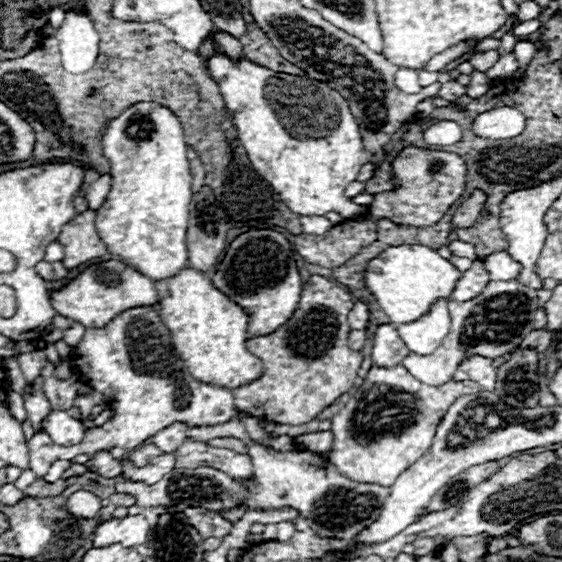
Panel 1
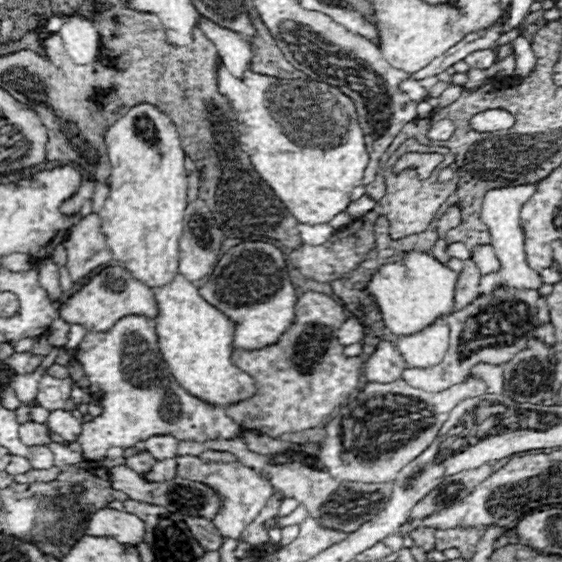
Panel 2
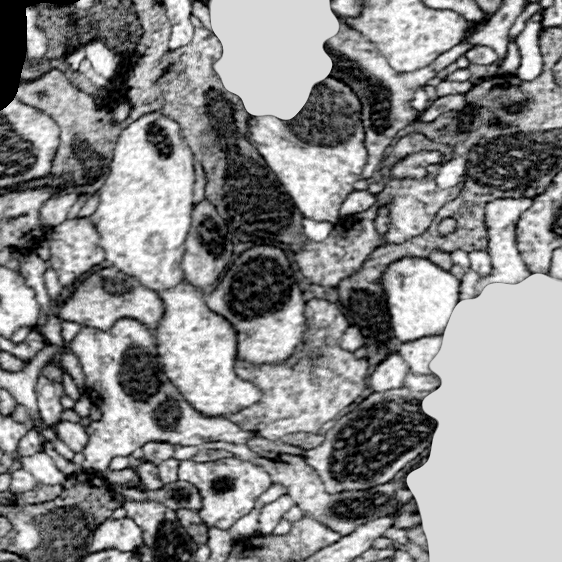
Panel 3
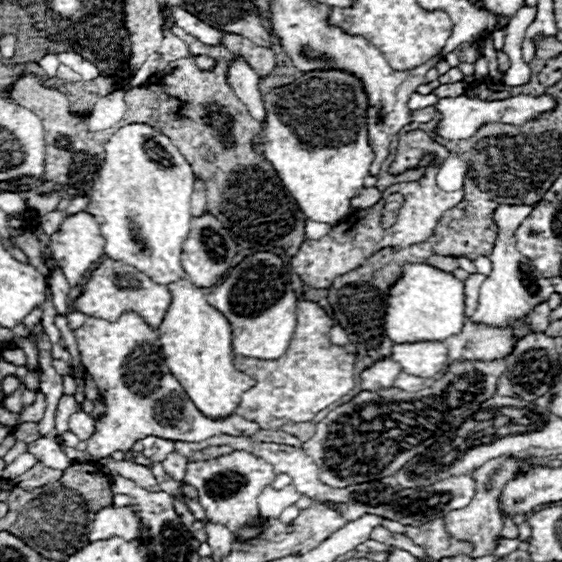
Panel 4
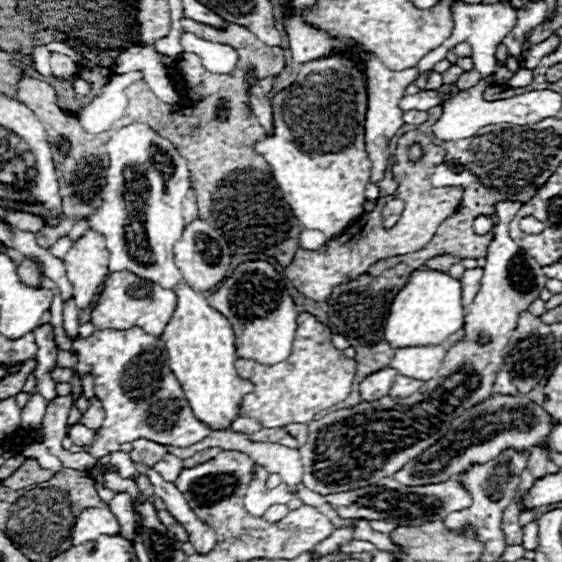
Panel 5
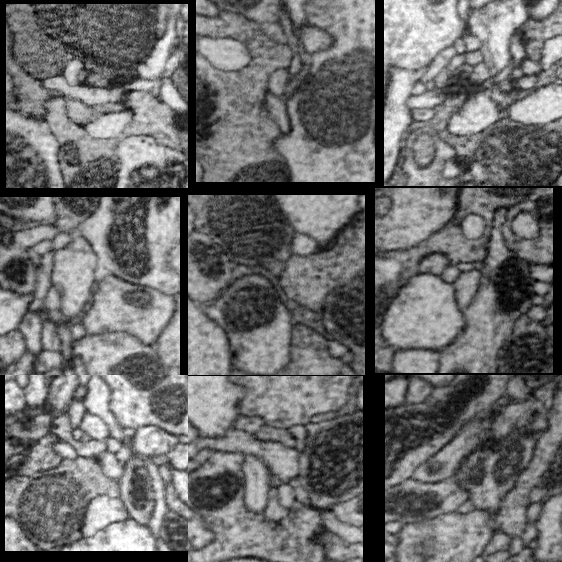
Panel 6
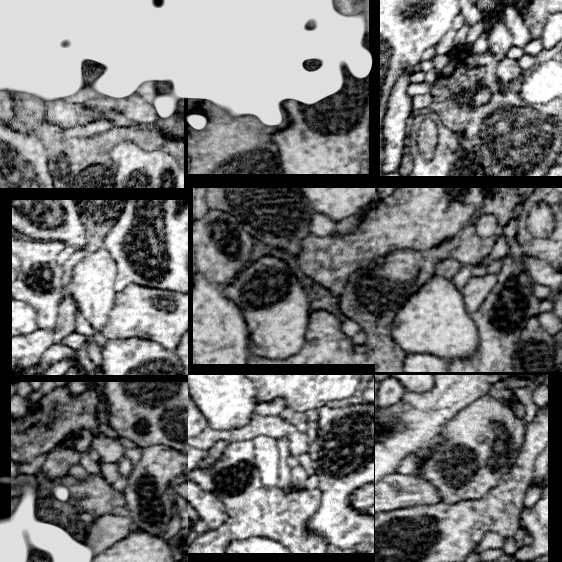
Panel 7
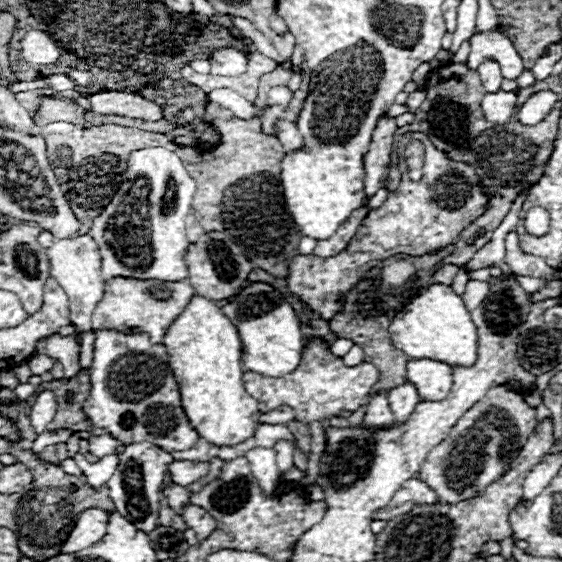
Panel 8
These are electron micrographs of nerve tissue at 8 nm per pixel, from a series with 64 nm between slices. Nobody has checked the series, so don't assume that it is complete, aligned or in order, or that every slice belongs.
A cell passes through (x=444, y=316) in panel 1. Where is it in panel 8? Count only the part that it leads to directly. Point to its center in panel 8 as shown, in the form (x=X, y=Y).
(x=433, y=378)

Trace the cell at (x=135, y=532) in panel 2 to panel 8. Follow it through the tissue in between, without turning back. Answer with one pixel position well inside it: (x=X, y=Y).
(x=91, y=527)

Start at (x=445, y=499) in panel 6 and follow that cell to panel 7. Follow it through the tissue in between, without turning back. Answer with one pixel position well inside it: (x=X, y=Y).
(x=397, y=491)

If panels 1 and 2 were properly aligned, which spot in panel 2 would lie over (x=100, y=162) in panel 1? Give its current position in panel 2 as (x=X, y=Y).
(x=104, y=161)

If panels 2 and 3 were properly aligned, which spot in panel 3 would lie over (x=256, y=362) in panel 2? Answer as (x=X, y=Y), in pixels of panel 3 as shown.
(x=260, y=370)

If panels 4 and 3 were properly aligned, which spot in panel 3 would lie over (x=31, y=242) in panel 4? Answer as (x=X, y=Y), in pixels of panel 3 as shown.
(x=29, y=257)

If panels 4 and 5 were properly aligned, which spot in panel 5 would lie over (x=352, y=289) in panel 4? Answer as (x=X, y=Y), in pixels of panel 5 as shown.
(x=352, y=297)

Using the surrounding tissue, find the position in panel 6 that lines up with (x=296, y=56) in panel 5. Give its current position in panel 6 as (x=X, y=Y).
(x=306, y=51)

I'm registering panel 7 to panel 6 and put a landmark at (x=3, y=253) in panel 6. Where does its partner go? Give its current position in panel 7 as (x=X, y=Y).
(x=26, y=263)

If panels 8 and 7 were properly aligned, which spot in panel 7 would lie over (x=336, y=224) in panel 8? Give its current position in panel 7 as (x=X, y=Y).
(x=349, y=209)

